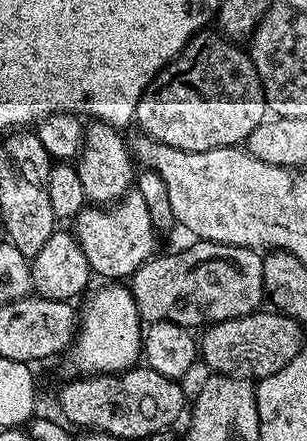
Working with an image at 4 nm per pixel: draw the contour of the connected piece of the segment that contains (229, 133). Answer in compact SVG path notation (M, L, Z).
M219 33L195 34L184 50L172 62L156 73L156 78L138 100L135 125L141 126L149 138L164 142L186 152L206 152L219 146L240 146L247 143L250 132L258 128L266 117L264 90L247 49L239 50L235 41Z

